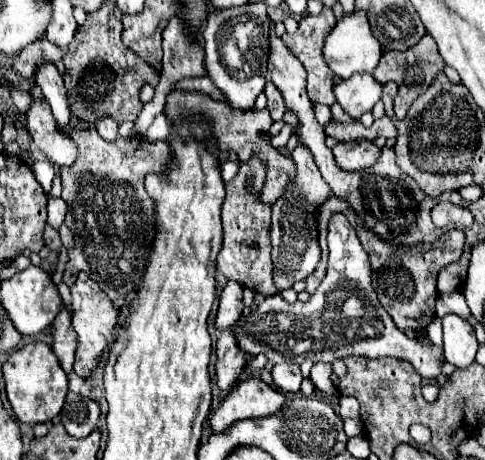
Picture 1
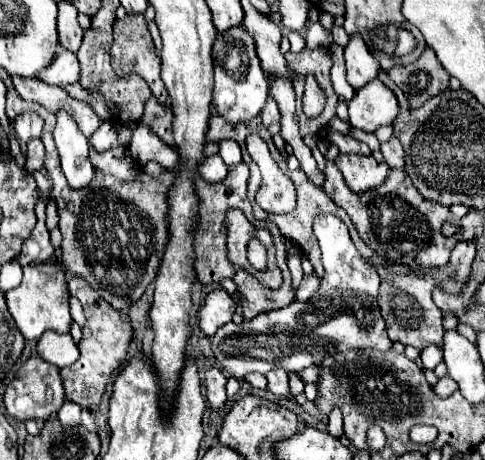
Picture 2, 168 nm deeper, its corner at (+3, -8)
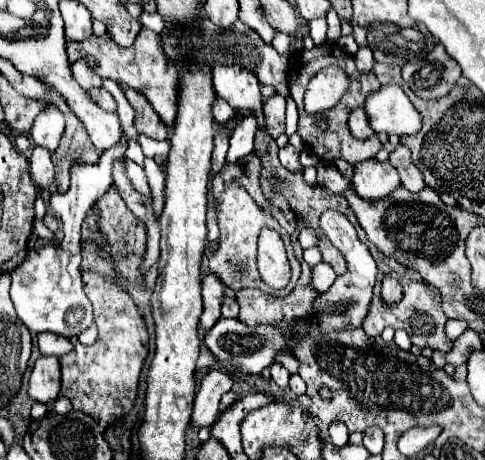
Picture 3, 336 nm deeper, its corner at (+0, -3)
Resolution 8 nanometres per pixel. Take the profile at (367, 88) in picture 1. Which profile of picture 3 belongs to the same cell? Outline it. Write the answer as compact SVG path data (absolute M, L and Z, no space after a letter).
M386 85L366 97L364 111L376 133L412 135L420 129L420 115L400 85Z

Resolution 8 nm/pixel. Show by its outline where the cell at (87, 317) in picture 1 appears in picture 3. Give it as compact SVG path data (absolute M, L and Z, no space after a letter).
M84 271L82 283L84 293L94 307L98 339L88 347L76 345L72 353L60 357L62 395L72 401L76 411L84 411L96 421L114 423L134 405L140 369L148 355L148 331L134 301L114 279Z

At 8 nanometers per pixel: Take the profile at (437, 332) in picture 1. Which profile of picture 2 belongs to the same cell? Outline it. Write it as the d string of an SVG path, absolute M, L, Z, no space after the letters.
M431 345L422 351L420 358L427 370L433 370L443 360L443 351L439 347Z

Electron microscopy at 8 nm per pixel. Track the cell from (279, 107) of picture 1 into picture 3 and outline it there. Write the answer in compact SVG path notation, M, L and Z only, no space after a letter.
M272 95L264 103L264 117L266 117L266 131L270 137L278 137L284 133L284 117L286 117L286 101L280 95Z

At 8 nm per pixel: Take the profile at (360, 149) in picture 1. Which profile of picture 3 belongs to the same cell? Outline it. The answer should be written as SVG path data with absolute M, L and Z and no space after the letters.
M366 159L354 165L352 185L362 199L382 199L400 187L400 175L390 165L390 161Z

